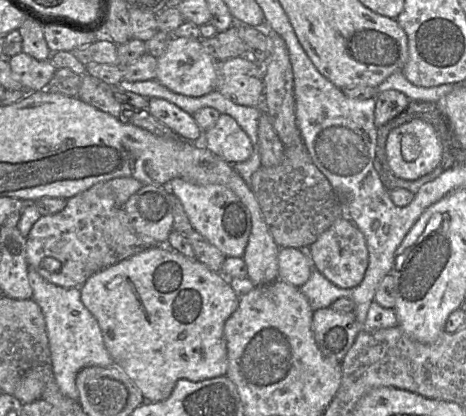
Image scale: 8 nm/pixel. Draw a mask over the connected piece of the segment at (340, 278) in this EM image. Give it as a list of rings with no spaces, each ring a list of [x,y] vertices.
[[[347,216],[336,219],[305,251],[314,269],[340,288],[355,287],[364,278],[368,266],[367,245],[361,231]]]

